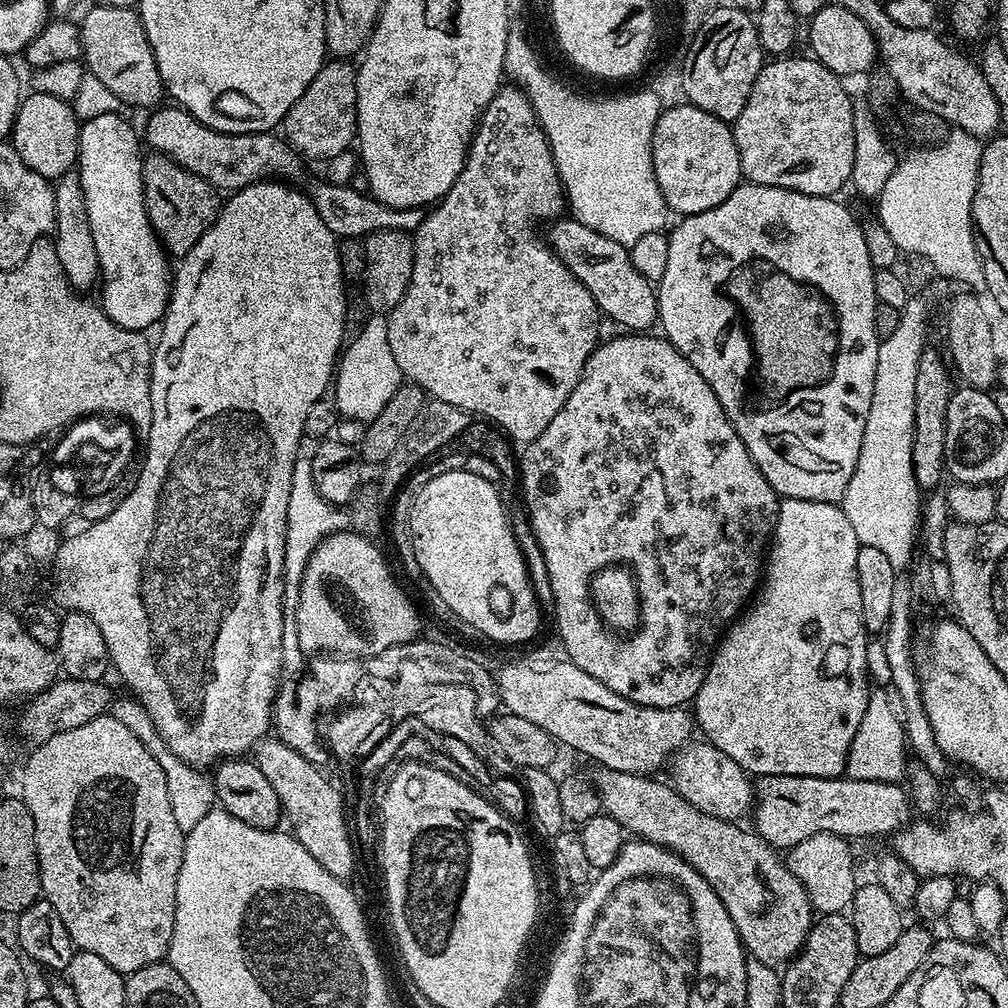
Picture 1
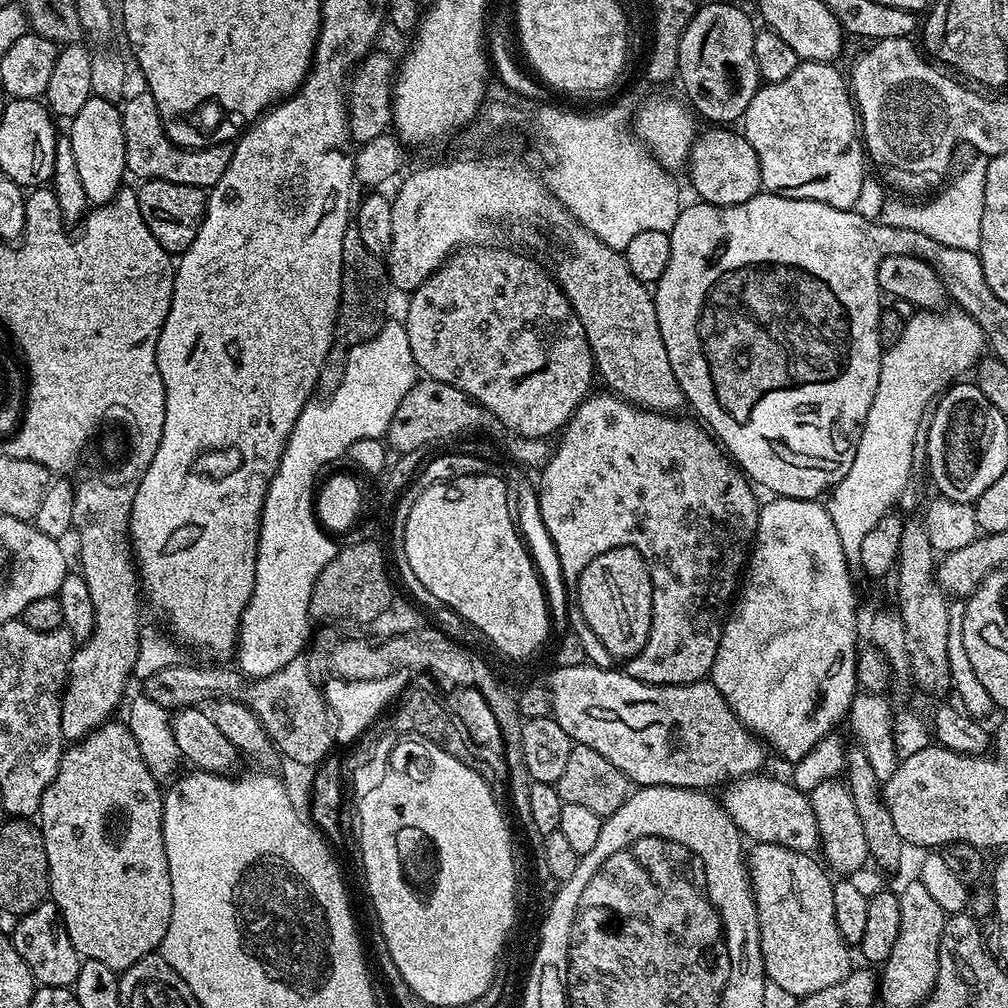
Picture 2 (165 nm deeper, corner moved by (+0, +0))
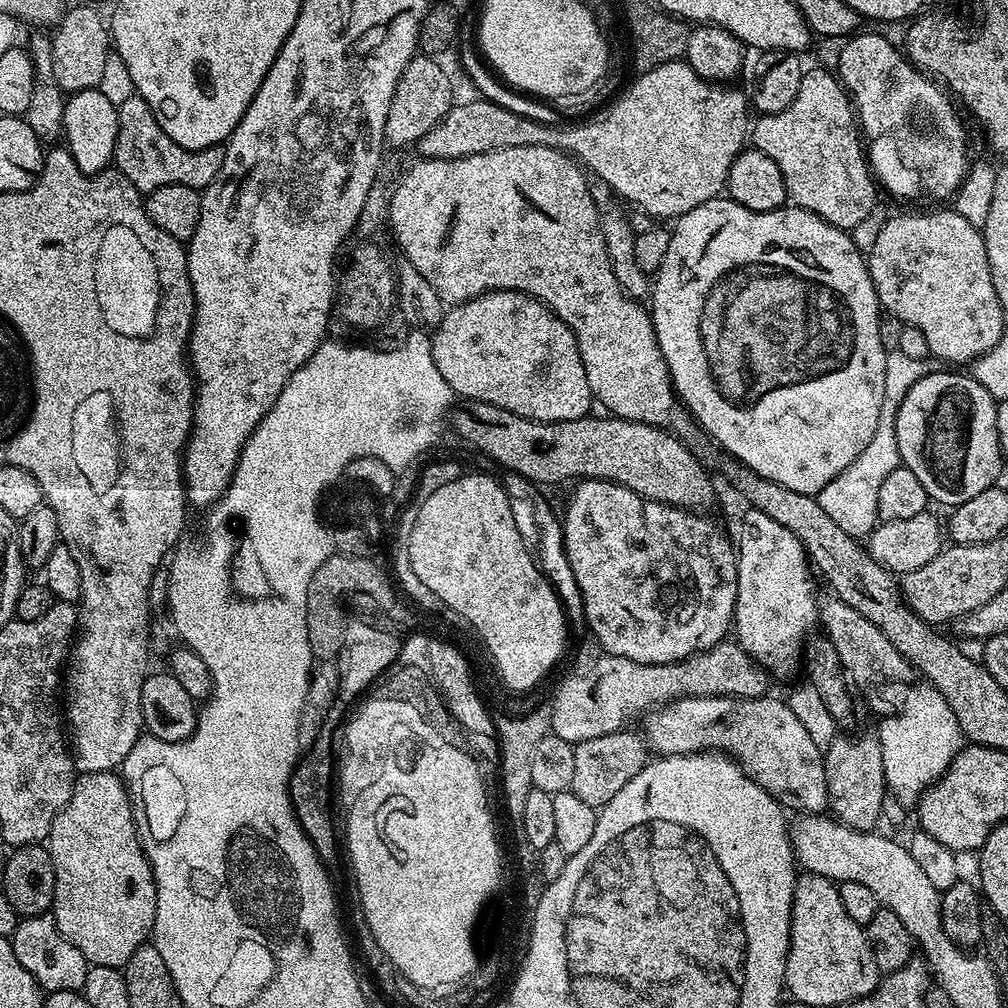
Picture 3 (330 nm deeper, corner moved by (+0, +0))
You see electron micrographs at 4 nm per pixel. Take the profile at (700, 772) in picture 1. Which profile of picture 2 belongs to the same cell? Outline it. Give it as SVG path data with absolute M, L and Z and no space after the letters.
M764 775L743 776L723 789L722 803L726 814L730 814L734 826L738 826L749 841L786 846L795 852L815 853L820 842L820 831L807 795L791 782L784 781L783 784L772 776Z

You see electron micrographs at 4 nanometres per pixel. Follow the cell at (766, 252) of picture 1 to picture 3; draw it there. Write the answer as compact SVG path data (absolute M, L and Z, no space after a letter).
M730 198L707 200L702 202L702 206L694 206L694 210L682 214L675 221L671 234L666 258L662 258L660 271L654 276L650 315L677 397L692 413L693 420L727 455L739 460L745 468L754 470L770 482L778 482L778 486L786 486L786 490L816 496L829 482L838 478L838 474L842 474L842 470L846 470L862 450L866 450L870 438L874 438L874 430L878 430L878 418L882 414L888 353L878 338L882 309L868 273L865 253L854 246L845 229L835 228L804 208L785 206L769 212L755 212Z

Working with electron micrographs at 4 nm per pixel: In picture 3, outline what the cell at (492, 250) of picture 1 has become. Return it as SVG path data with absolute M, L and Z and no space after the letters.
M483 292L481 296L476 296L474 299L466 301L465 304L453 304L445 311L440 324L431 333L430 339L434 366L438 366L438 371L442 374L442 378L446 378L452 393L457 397L465 396L465 401L477 400L493 404L502 410L510 410L514 414L525 416L531 420L573 420L589 415L593 411L594 397L588 385L586 370L578 350L578 342L574 338L570 326L566 326L566 322L562 322L562 318L555 316L541 300L535 300L532 296L527 296L525 292Z

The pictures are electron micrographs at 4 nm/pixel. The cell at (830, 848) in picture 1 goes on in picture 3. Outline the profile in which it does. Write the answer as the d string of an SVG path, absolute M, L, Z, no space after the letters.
M879 735L872 736L840 736L833 742L829 748L823 749L824 753L824 769L826 770L826 786L828 787L828 808L831 815L839 820L841 824L845 824L848 828L853 828L859 832L871 832L877 827L876 823L881 823L882 813L884 811L884 798L886 795L886 785L884 783L884 771L882 770L882 746L880 745Z

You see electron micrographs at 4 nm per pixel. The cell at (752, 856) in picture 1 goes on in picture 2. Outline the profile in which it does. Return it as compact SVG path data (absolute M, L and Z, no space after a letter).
M756 844L753 849L753 852L751 849L747 853L746 863L748 879L752 882L752 897L758 910L765 977L797 998L818 994L818 990L826 990L826 986L842 982L842 978L846 978L853 971L854 963L852 964L852 956L848 953L850 945L840 933L836 921L832 889L834 880L826 871L825 865L815 855L795 852L786 846Z

